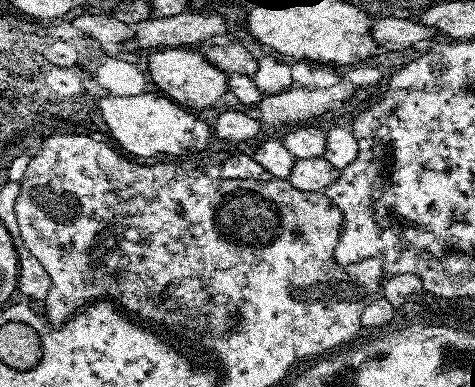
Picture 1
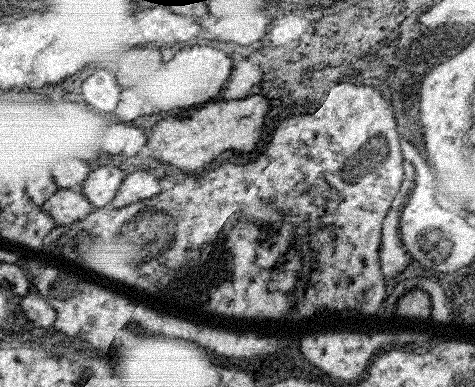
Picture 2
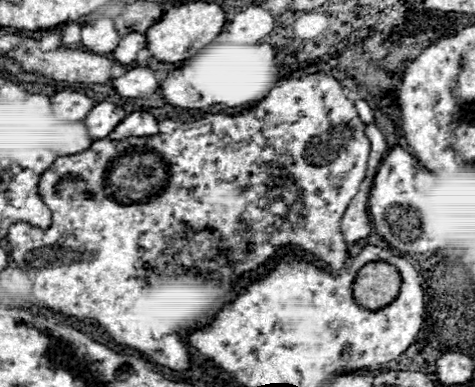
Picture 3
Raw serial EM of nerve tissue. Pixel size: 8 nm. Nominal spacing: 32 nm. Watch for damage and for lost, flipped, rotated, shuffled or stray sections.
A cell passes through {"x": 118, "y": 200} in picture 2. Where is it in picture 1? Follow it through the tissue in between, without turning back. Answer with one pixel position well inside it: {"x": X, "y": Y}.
{"x": 240, "y": 167}

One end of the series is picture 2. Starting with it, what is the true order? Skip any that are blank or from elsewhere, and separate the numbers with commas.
2, 3, 1

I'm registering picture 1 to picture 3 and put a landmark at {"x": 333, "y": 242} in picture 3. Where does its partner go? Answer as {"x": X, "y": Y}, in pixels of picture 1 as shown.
{"x": 58, "y": 300}

